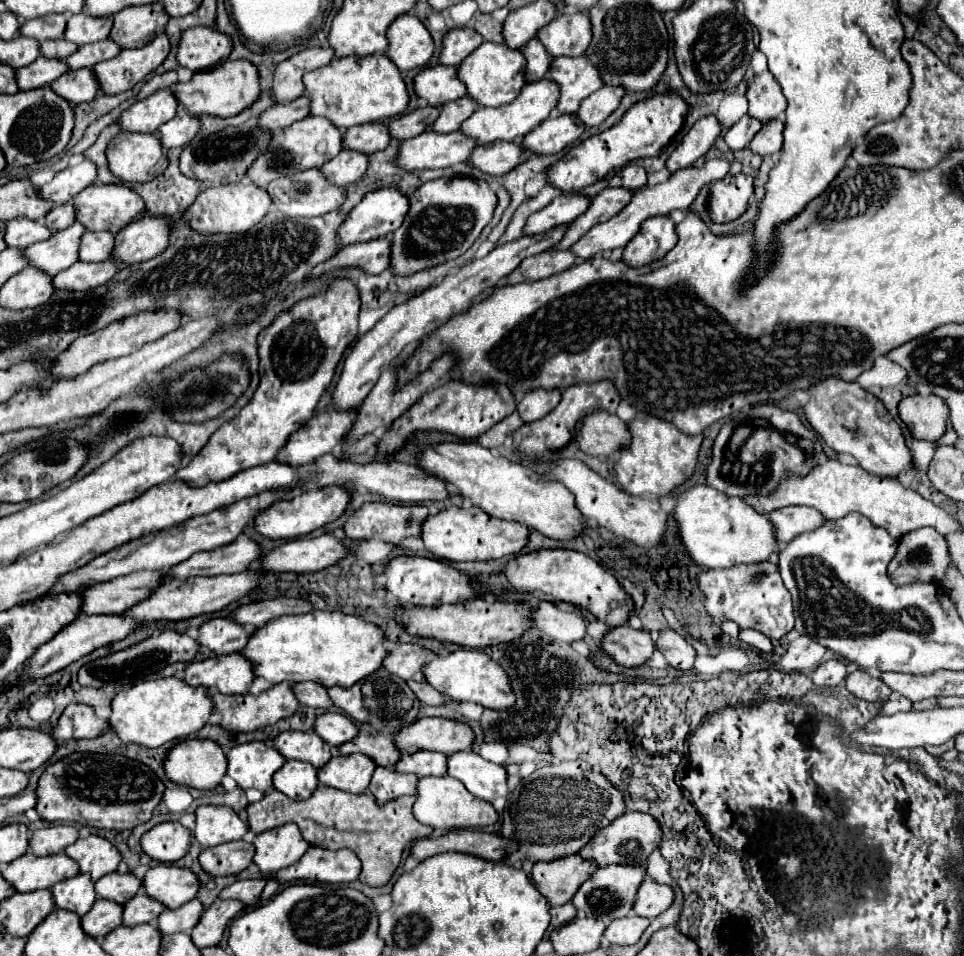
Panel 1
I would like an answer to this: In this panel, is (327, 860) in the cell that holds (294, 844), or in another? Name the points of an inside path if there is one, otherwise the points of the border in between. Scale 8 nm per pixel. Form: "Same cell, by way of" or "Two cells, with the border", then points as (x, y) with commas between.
Two cells, with the border (275, 876), (280, 870), (289, 868), (296, 864), (296, 862), (299, 862), (311, 845)

